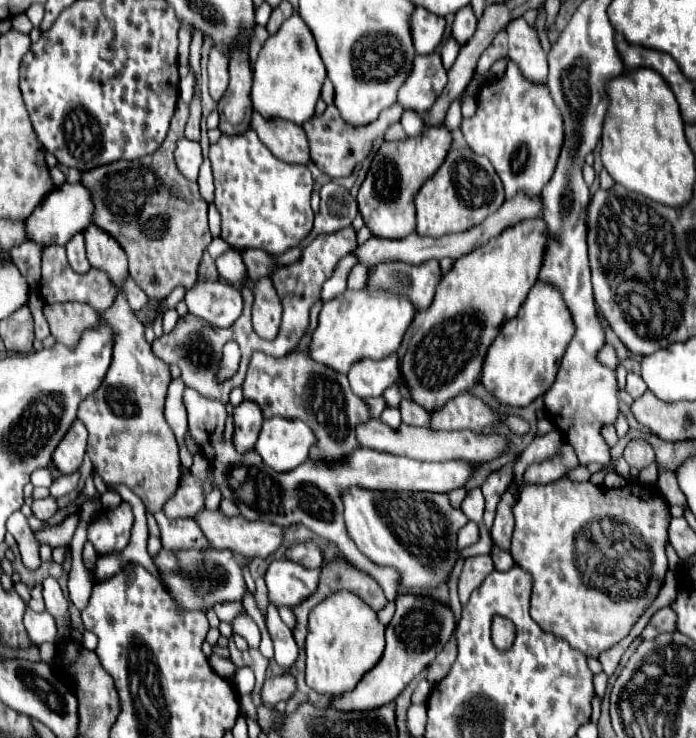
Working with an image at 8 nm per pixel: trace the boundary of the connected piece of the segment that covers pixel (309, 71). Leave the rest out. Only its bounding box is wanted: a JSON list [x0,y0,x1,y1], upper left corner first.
[251,14,327,124]

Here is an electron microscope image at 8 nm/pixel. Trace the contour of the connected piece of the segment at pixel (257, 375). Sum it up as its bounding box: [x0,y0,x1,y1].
[243,348,369,460]

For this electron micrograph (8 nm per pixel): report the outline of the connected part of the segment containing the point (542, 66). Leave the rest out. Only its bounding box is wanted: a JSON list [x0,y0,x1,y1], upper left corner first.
[505,18,549,86]

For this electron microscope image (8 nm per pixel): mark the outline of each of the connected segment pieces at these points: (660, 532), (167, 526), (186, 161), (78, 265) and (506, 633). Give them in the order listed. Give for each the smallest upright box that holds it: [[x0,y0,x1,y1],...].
[[511,478,671,658],[155,512,211,550],[175,138,203,180],[67,234,91,272],[491,616,515,650]]

